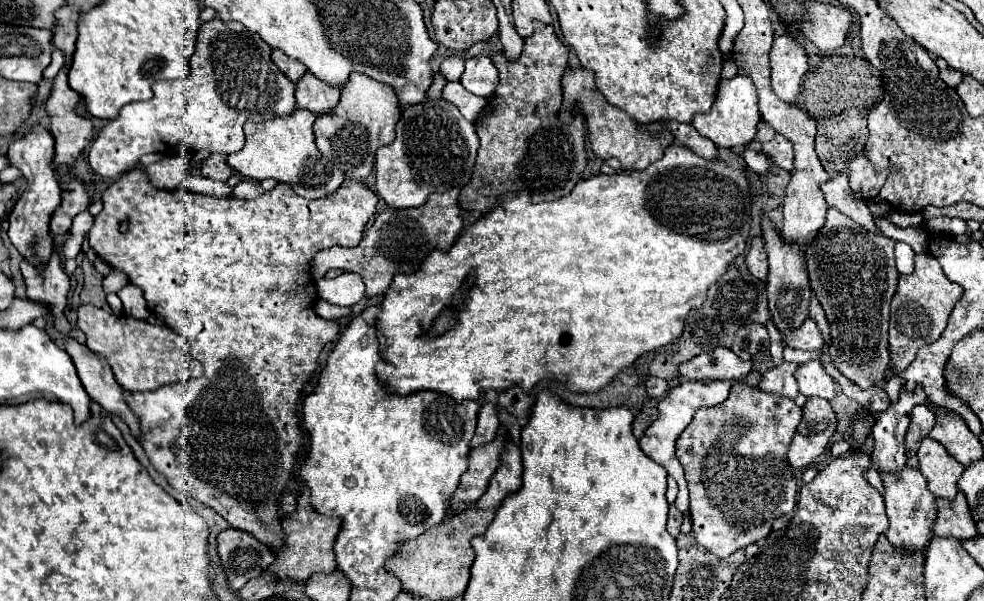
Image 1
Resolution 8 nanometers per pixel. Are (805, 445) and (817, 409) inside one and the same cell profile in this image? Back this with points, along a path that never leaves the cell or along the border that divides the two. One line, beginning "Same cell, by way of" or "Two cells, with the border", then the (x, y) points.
Two cells, with the border (796, 433), (801, 433), (804, 435), (818, 434), (819, 432), (825, 430), (825, 428), (829, 426), (830, 423), (836, 422)

